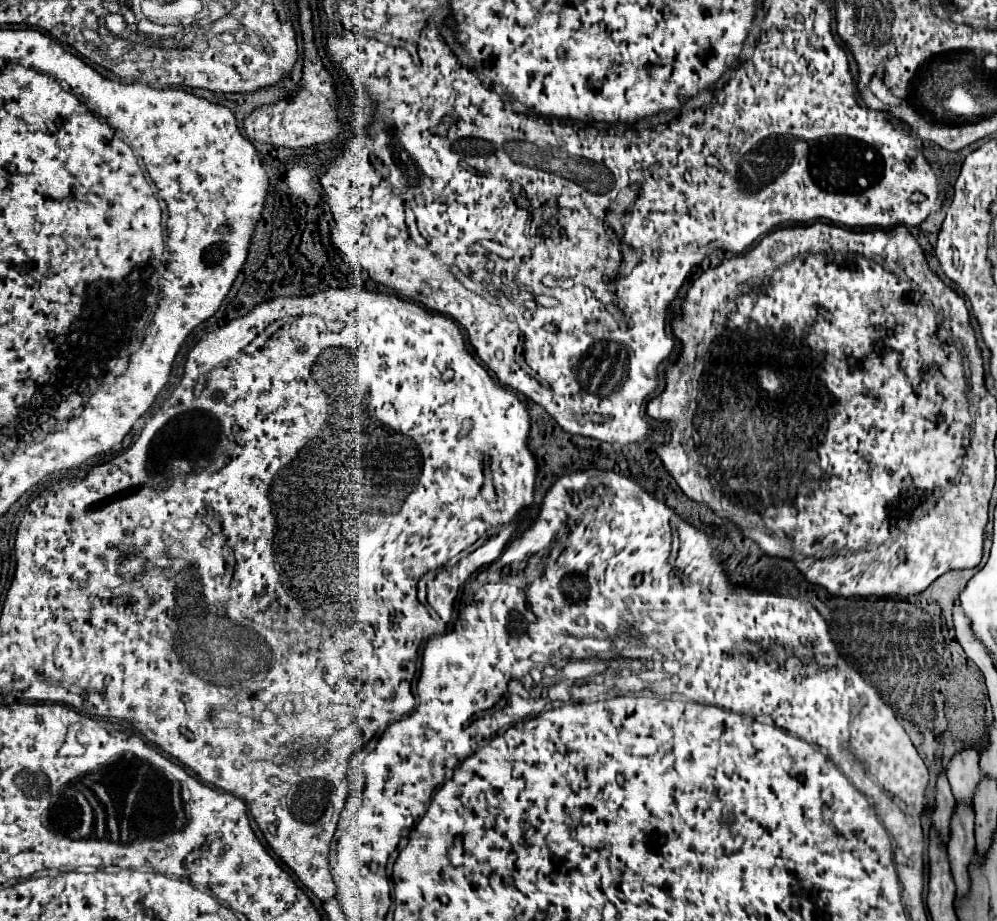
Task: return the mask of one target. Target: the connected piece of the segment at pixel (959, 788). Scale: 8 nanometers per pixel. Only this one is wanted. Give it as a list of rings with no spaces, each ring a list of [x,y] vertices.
[[[975,746],[963,748],[957,752],[951,762],[947,764],[947,778],[955,798],[959,800],[973,800],[973,792],[981,778],[979,768],[979,750]]]

